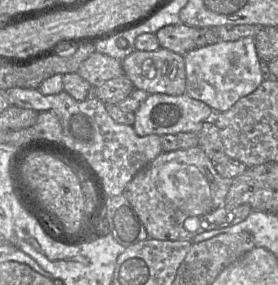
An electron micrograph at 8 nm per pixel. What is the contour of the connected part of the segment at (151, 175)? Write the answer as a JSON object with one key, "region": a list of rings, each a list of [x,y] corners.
{"region":[[[196,146],[186,150],[160,153],[127,184],[123,195],[141,219],[149,238],[190,241],[202,232],[237,224],[250,214],[252,209],[249,205],[240,205],[234,212],[227,212],[224,208],[231,180],[220,176],[215,164],[199,146]]]}

